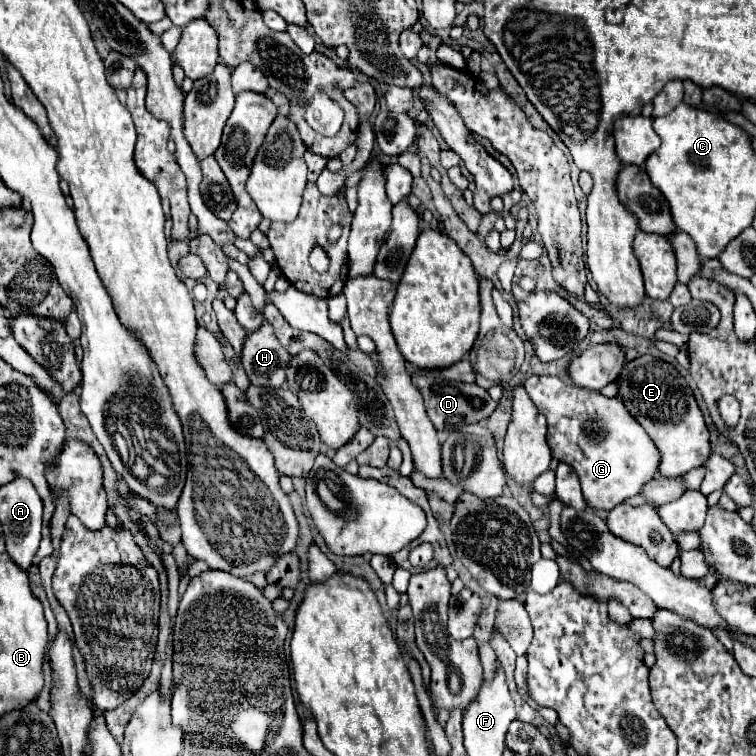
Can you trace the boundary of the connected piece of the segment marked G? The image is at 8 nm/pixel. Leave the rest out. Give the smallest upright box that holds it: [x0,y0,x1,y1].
[523,376,661,508]

